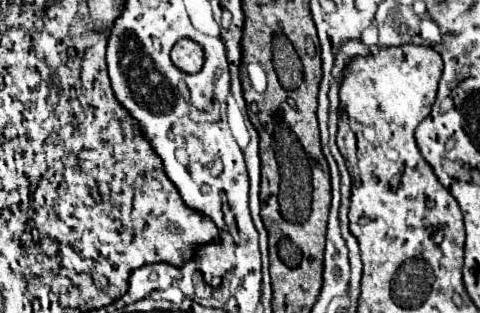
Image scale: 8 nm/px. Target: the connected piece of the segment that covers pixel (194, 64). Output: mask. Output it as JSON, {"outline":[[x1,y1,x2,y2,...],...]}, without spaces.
{"outline":[[179,39,171,51,171,61,183,73,197,73,203,67,203,47,191,39]]}

